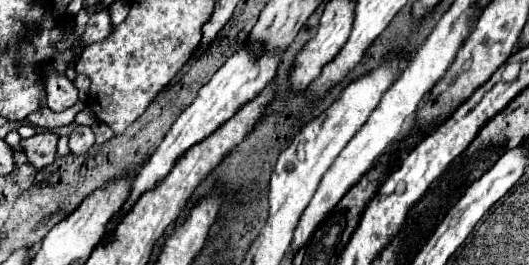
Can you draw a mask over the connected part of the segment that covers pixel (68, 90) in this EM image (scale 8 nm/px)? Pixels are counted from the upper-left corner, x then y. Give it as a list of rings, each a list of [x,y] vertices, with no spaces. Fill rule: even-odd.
[[[52,65],[46,67],[44,75],[46,75],[44,89],[48,93],[46,101],[48,101],[48,107],[52,111],[64,111],[64,109],[72,107],[78,101],[78,91],[66,75],[58,75]]]

